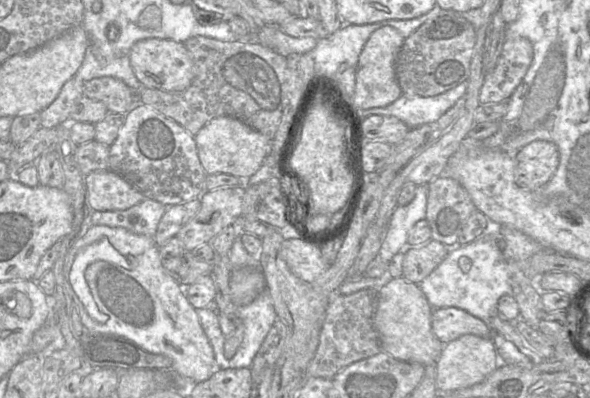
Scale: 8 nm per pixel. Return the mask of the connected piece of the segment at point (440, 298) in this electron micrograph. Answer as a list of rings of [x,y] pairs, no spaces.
[[[492,226],[492,230],[472,243],[450,248],[444,260],[420,284],[420,289],[433,309],[455,307],[467,311],[483,322],[489,320],[497,313],[497,304],[504,295],[512,295],[508,263],[517,265],[525,272],[525,260],[542,250],[542,245],[530,236],[509,226]]]

